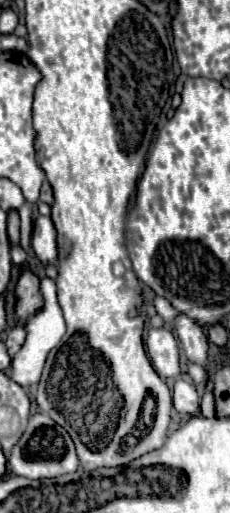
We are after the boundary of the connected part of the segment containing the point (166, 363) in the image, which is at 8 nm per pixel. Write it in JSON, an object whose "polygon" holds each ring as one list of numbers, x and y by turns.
{"polygon":[[152,328,146,336,146,354,162,380,180,374,180,352,168,328]]}

